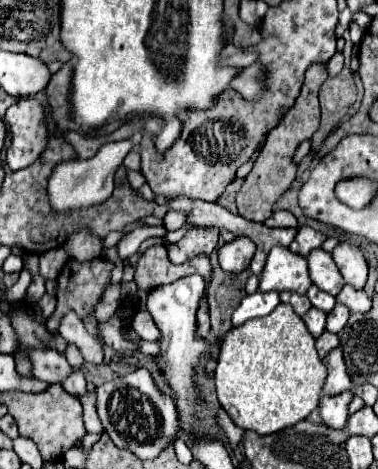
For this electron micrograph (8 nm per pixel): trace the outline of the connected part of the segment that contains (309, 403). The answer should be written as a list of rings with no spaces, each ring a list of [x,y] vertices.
[[[280,303],[266,317],[250,319],[242,327],[232,327],[224,339],[214,373],[218,401],[224,407],[224,411],[232,417],[232,421],[238,427],[256,431],[260,435],[282,431],[306,419],[318,407],[320,391],[326,381],[326,365],[316,353],[314,337],[310,335],[310,331],[306,331],[302,317],[298,317],[288,303]]]

